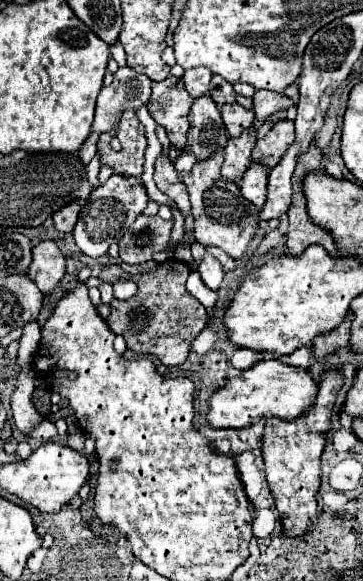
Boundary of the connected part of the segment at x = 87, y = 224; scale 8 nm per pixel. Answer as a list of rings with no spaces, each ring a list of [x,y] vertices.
[[[111,175],[105,185],[93,189],[91,195],[85,201],[79,201],[79,203],[81,203],[79,221],[73,229],[75,243],[89,257],[103,257],[107,253],[109,245],[119,243],[121,235],[143,213],[143,209],[149,203],[149,197],[147,197],[143,185],[135,185],[133,181],[129,181],[125,177],[119,177],[119,175]]]

